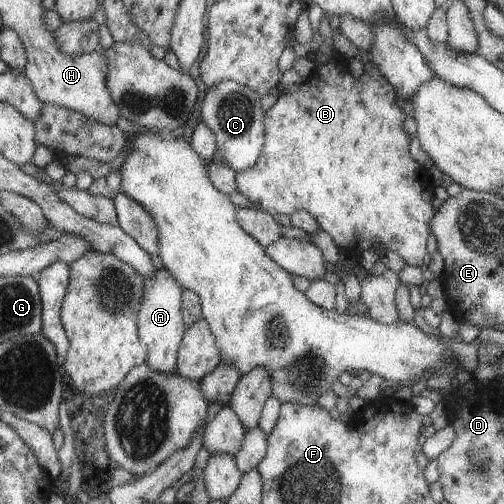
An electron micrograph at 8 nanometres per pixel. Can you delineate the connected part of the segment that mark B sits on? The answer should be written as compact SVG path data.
M334 55L330 60L315 64L312 76L302 82L298 90L290 93L279 92L276 102L265 113L264 116L264 144L260 150L258 162L252 168L235 172L236 184L238 190L248 198L252 209L267 211L273 214L292 214L294 210L306 210L310 212L320 225L320 228L333 237L338 249L344 249L347 256L352 259L358 259L364 250L373 249L378 254L383 255L388 251L396 252L405 260L406 264L415 267L422 266L422 258L426 254L426 240L430 236L430 220L432 220L432 191L434 189L431 181L431 173L429 168L421 166L414 160L408 152L408 144L410 144L410 136L402 130L402 120L406 118L406 114L396 106L396 92L394 87L378 72L375 76L362 74L362 78L354 78L350 76L350 72L346 72L340 62L336 62L341 56Z

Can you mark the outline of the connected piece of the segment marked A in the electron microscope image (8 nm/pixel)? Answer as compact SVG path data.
M166 268L157 269L154 276L146 278L146 294L139 310L139 337L150 352L147 364L156 372L178 373L179 347L188 327L183 319L183 289L175 274Z

